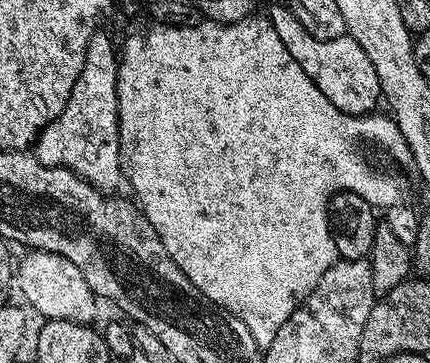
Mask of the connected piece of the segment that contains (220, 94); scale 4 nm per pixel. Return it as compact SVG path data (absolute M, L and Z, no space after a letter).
M207 19L190 25L166 25L157 30L158 37L152 45L154 53L152 61L141 56L138 61L140 69L135 70L134 91L127 94L127 116L131 124L139 132L139 152L134 157L136 171L134 185L139 208L150 219L154 231L158 231L158 239L162 239L162 247L174 259L174 263L192 282L194 287L212 300L217 307L232 313L250 329L250 334L260 343L269 343L278 335L282 323L290 319L292 312L298 308L314 287L318 287L318 279L338 259L336 239L330 228L328 202L333 193L347 191L356 193L366 199L370 205L373 201L382 201L384 207L393 204L391 180L372 181L360 165L356 165L356 157L348 153L348 145L344 145L345 131L336 125L336 108L328 101L326 95L316 86L290 57L289 51L282 45L282 40L275 34L268 23L248 25L249 23L217 23Z

